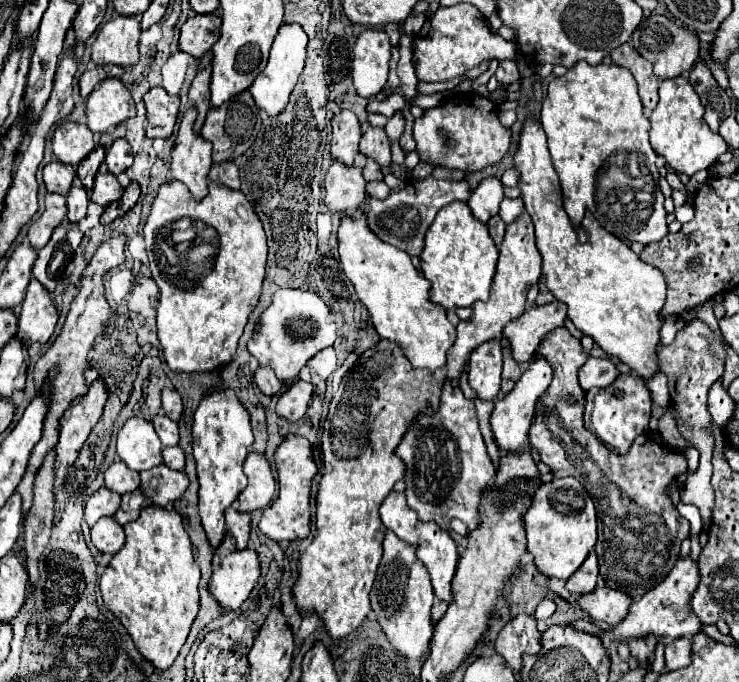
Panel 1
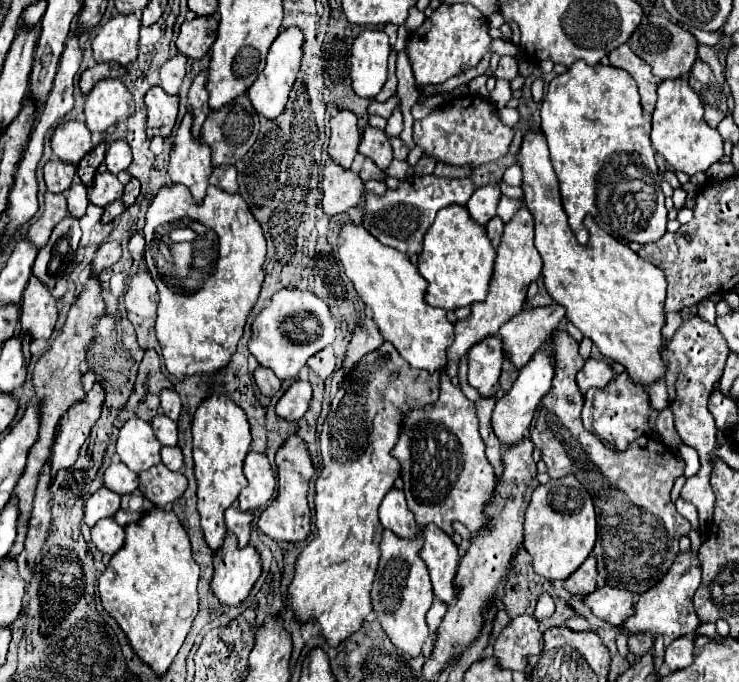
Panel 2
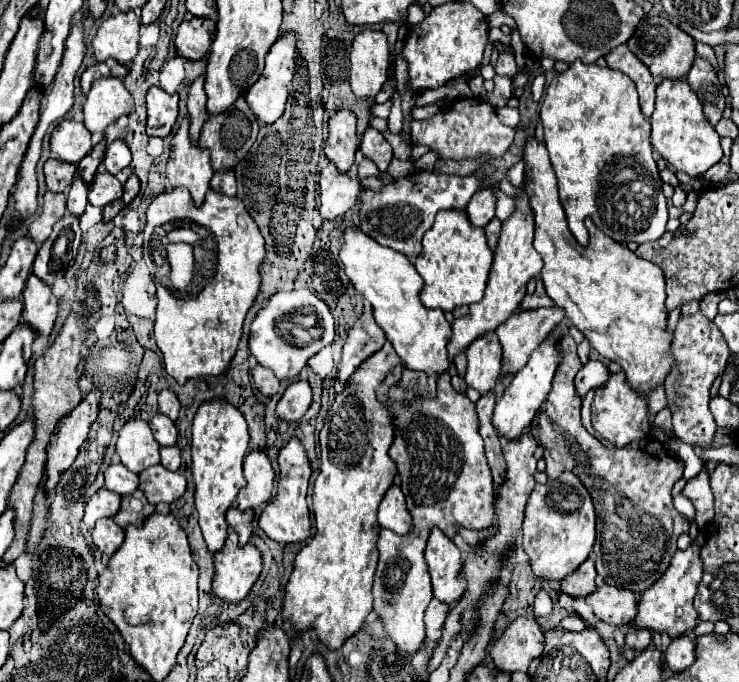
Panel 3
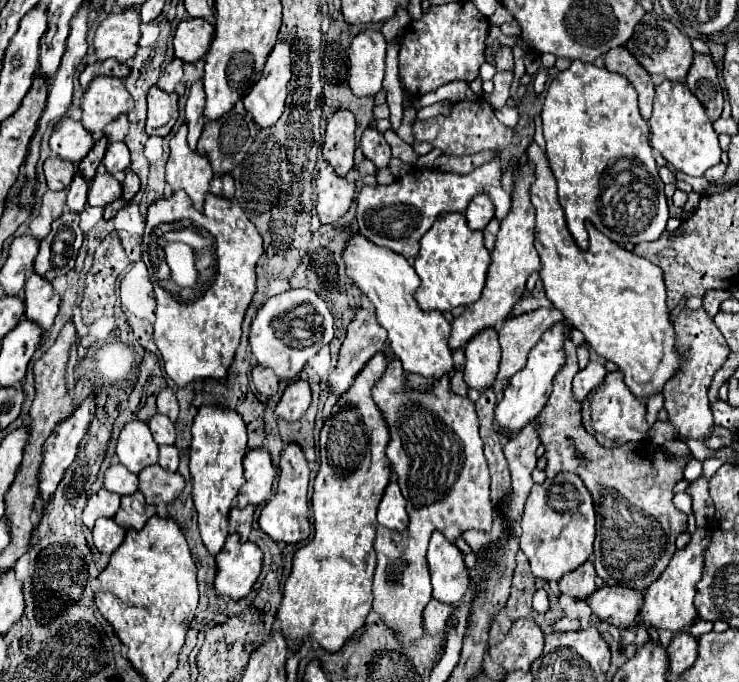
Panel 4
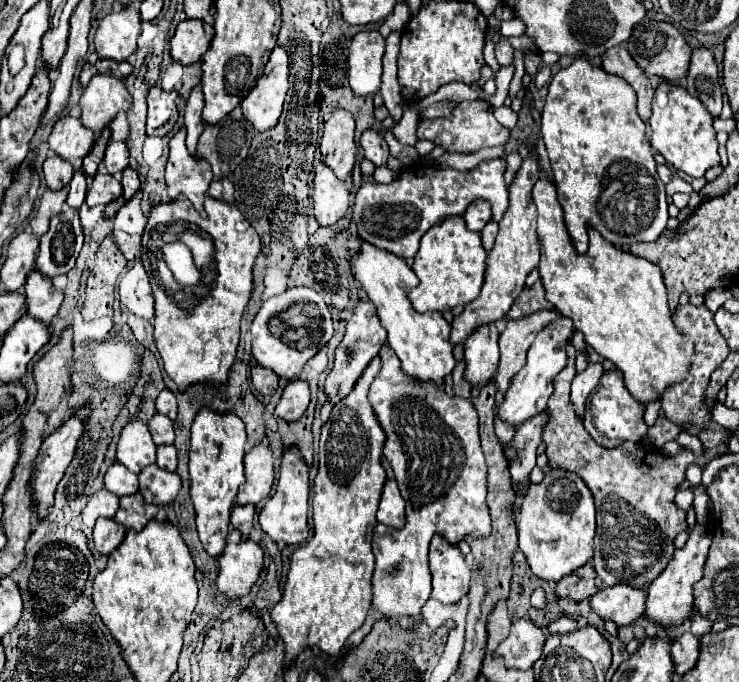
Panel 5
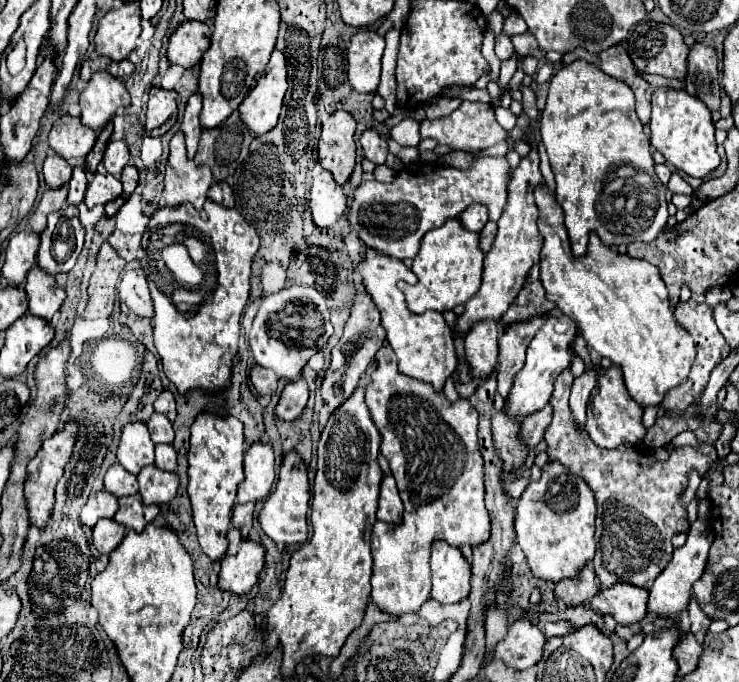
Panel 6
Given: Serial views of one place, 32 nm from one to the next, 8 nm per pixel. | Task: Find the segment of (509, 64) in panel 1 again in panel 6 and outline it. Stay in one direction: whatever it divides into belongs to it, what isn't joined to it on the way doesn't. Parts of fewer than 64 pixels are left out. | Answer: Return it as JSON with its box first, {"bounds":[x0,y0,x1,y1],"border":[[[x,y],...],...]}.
{"bounds":[496,32,514,60],"border":[[[500,32],[500,34],[496,36],[496,56],[498,56],[500,60],[508,60],[508,58],[512,56],[512,52],[514,52],[514,46],[512,46],[512,42],[510,42],[510,36],[504,34],[504,32]]]}

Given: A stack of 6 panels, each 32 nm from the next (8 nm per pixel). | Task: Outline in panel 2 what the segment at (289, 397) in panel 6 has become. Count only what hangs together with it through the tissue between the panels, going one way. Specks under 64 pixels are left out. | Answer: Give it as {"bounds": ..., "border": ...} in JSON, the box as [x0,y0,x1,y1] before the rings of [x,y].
{"bounds":[276,380,312,422],"border":[[[296,380],[286,392],[284,396],[278,400],[276,404],[276,414],[288,422],[294,422],[294,420],[300,420],[306,410],[308,410],[308,404],[312,400],[312,386],[310,382],[302,382],[302,380]]]}

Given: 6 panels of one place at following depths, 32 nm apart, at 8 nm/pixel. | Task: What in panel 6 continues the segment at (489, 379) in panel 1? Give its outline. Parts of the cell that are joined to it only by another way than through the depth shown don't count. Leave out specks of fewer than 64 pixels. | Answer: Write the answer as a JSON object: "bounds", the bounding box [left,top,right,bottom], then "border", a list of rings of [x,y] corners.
{"bounds":[464,320,498,380],"border":[[[482,320],[472,324],[464,336],[466,360],[470,362],[470,374],[486,380],[486,376],[498,364],[498,322]]]}

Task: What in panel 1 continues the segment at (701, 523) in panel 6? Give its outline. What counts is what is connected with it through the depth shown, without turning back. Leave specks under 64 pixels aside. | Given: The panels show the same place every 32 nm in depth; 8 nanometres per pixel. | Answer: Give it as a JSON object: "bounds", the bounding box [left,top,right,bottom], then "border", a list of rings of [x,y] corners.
{"bounds":[612,556,702,640],"border":[[[690,556],[678,558],[672,572],[658,586],[654,586],[640,600],[636,600],[630,608],[630,614],[618,626],[612,628],[616,640],[632,640],[648,634],[674,636],[674,638],[682,638],[686,634],[698,634],[702,628],[702,622],[692,612],[692,604],[690,604],[698,584],[700,584],[698,564]]]}

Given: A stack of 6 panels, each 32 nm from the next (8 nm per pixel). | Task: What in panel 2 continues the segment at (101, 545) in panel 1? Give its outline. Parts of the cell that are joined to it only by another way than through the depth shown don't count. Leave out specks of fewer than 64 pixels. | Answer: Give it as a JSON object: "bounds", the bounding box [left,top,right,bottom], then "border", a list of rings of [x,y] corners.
{"bounds":[92,518,124,554],"border":[[[114,518],[98,520],[92,528],[92,542],[104,554],[114,554],[124,544],[124,528],[114,522]]]}

